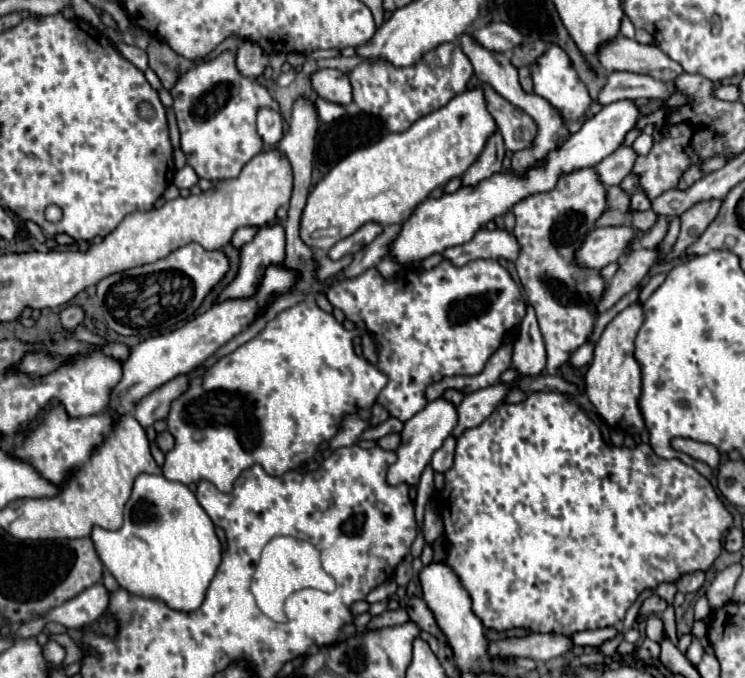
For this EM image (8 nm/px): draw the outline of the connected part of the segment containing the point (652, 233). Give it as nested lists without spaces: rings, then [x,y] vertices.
[[[658,217],[658,223],[640,239],[640,247],[644,247],[644,249],[656,247],[656,245],[662,241],[662,237],[666,235],[666,231],[668,231],[668,221],[666,221],[666,217]]]

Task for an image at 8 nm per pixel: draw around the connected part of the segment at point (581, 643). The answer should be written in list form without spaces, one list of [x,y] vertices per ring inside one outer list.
[[[608,627],[608,629],[594,629],[594,631],[582,631],[582,633],[574,633],[572,641],[578,647],[600,647],[604,641],[616,637],[616,627]]]

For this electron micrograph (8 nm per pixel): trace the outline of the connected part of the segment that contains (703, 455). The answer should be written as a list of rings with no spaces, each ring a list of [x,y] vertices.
[[[682,437],[672,439],[670,445],[672,445],[672,449],[690,455],[690,457],[696,459],[696,461],[706,463],[710,469],[716,469],[718,463],[720,463],[720,453],[718,453],[716,447],[712,447],[712,445],[698,443],[698,441],[692,441],[692,439],[682,439]]]

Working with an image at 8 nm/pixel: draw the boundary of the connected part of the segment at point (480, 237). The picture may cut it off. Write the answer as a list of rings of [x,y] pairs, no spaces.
[[[480,229],[472,241],[464,245],[456,245],[444,251],[444,257],[450,259],[454,265],[466,265],[474,259],[508,259],[516,261],[520,255],[520,245],[516,237],[506,229]]]

